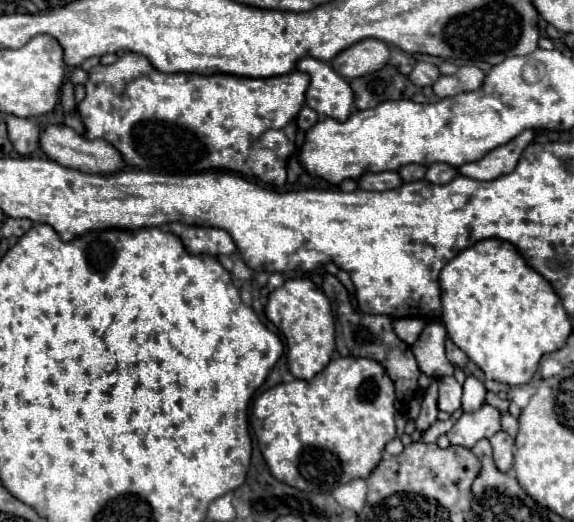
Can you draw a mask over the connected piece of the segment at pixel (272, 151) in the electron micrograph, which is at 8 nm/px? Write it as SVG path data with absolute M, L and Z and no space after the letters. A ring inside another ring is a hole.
M127 52L111 66L99 64L93 70L89 70L89 78L85 82L85 98L77 104L77 112L85 124L85 136L89 140L101 138L101 140L109 142L111 146L115 146L121 152L121 158L129 168L147 170L147 172L163 172L163 174L195 174L195 172L203 172L203 170L233 170L237 174L243 174L245 178L253 178L263 184L283 186L287 180L287 162L295 150L297 114L299 114L301 106L305 104L305 92L307 92L309 82L311 82L309 74L295 70L291 74L273 76L273 78L239 78L239 76L229 76L229 74L209 74L209 76L193 74L193 86L191 86L189 74L163 74L163 72L155 70L145 56Z

